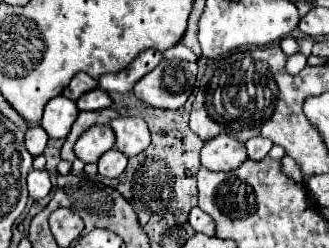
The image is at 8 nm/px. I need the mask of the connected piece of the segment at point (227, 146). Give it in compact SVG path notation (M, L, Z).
M221 134L211 138L201 148L201 164L213 172L231 172L239 168L247 158L247 148L239 140Z

